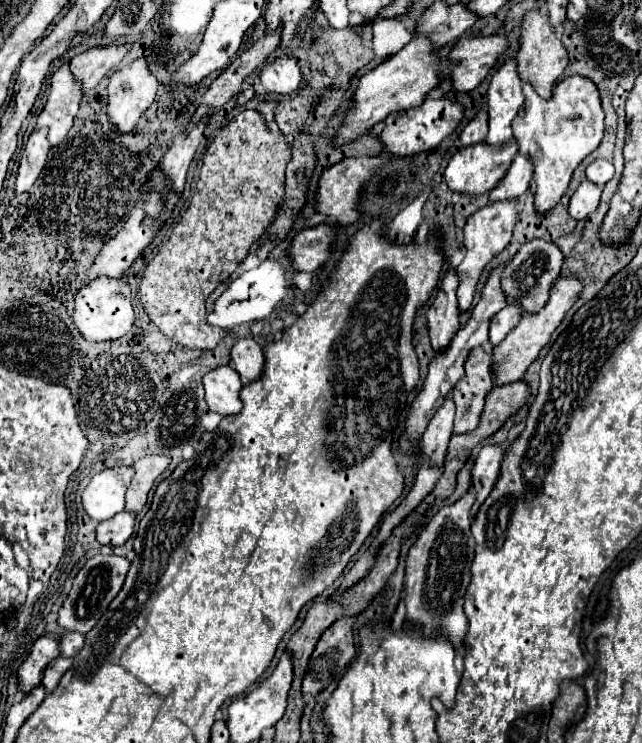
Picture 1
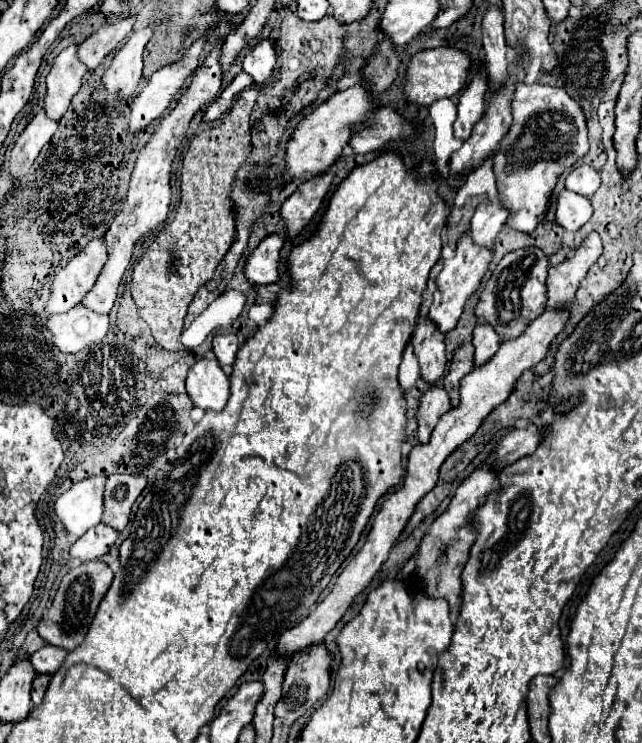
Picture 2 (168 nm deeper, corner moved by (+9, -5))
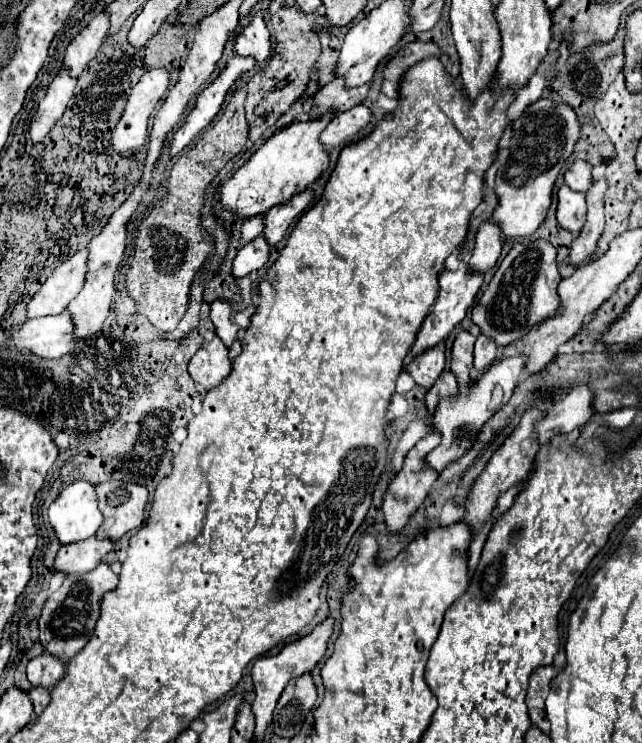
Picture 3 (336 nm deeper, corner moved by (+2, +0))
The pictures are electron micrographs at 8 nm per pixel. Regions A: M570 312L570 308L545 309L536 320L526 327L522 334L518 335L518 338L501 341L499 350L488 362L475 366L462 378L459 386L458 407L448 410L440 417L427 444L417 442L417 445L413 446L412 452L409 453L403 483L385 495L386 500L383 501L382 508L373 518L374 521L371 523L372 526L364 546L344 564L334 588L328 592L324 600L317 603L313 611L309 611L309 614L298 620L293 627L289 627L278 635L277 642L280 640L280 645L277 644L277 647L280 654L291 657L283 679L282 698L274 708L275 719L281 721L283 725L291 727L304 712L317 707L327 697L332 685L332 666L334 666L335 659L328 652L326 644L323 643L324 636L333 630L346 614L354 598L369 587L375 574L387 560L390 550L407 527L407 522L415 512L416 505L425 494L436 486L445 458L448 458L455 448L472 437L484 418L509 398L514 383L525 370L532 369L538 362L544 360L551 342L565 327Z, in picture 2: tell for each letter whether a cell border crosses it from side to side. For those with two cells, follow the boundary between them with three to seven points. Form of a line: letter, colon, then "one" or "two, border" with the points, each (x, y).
A: two, border (322, 643), (310, 644), (290, 656)

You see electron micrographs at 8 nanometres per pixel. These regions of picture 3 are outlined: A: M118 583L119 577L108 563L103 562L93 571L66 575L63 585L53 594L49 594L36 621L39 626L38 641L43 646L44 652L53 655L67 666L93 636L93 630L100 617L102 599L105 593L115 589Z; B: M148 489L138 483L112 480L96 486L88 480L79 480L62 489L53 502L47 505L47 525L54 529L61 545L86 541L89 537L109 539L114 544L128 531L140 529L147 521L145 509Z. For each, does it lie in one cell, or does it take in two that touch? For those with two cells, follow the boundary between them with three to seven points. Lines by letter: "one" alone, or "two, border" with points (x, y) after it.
A: one
B: two, border (95, 486), (97, 506), (102, 515), (102, 520), (94, 535)

